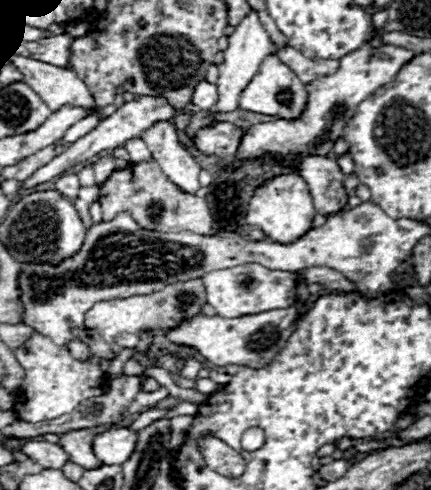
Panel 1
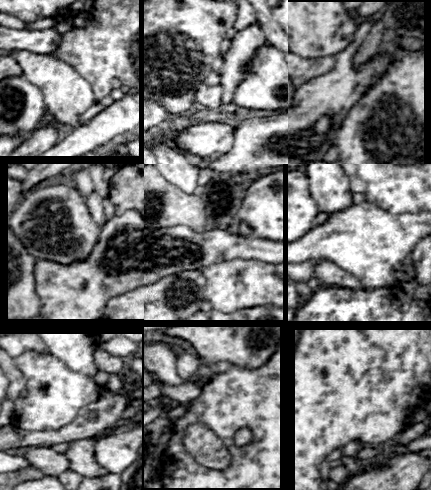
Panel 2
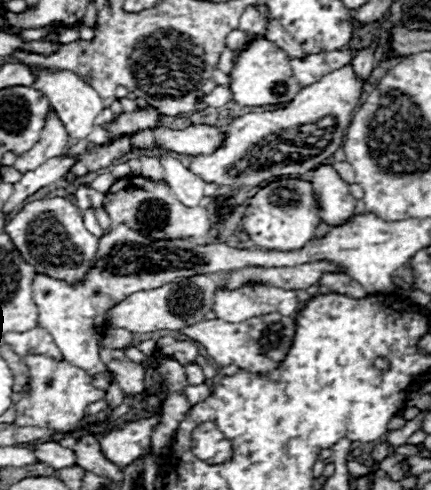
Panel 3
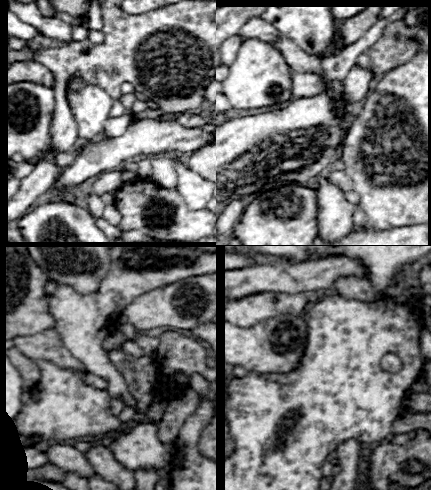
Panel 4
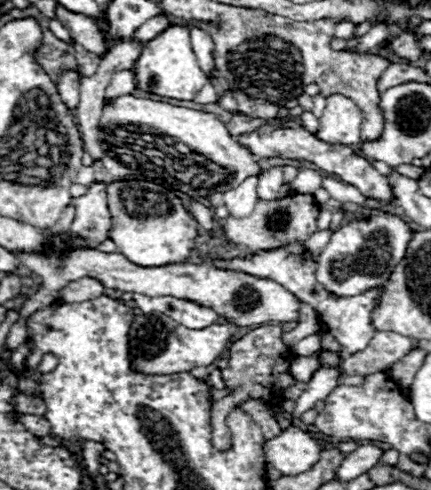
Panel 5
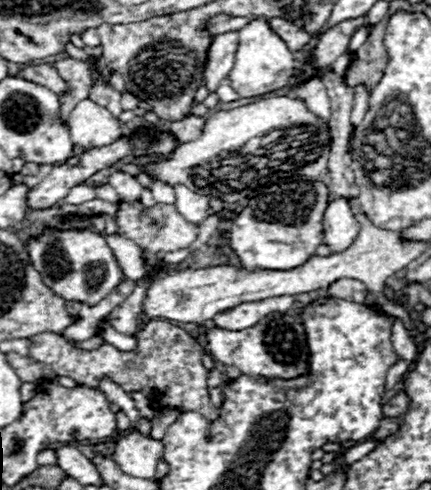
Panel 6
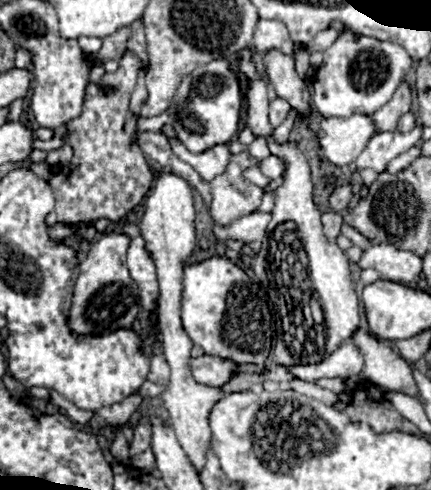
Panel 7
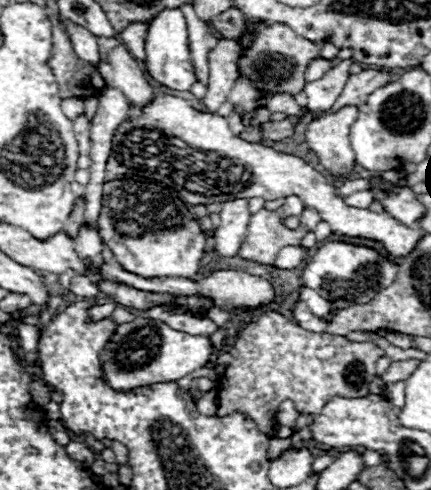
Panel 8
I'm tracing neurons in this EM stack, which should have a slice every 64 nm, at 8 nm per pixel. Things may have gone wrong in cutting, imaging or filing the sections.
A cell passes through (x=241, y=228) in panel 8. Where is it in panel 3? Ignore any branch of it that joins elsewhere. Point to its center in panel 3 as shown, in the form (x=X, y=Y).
(x=190, y=190)

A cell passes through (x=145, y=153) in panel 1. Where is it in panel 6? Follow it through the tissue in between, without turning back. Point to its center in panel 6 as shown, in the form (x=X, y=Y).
(x=162, y=194)

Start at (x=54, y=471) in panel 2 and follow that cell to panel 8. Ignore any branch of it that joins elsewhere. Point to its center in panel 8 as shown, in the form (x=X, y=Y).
(x=344, y=470)

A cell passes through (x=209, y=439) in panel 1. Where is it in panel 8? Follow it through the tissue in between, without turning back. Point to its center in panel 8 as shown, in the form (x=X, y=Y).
(x=272, y=362)

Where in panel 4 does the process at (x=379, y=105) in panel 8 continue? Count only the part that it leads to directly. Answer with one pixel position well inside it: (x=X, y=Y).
(x=18, y=120)

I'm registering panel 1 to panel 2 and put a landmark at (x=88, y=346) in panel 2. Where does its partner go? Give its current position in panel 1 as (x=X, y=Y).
(x=90, y=340)

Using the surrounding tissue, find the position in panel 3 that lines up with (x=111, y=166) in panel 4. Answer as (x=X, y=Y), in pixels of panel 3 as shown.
(x=104, y=169)

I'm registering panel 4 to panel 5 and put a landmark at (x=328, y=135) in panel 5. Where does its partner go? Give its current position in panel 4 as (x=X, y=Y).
(x=109, y=132)

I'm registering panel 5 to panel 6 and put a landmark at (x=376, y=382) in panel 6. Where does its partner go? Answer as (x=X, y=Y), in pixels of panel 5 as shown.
(x=54, y=382)

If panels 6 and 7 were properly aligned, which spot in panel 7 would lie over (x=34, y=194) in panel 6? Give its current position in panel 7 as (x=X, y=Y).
(x=286, y=70)

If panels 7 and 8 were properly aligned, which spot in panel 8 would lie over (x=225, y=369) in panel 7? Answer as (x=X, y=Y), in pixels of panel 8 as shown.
(x=92, y=222)

